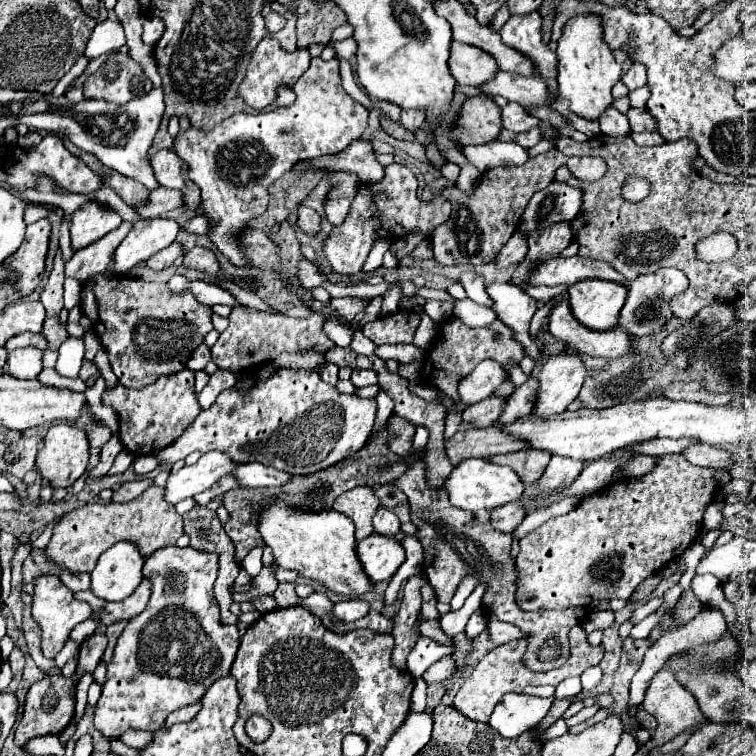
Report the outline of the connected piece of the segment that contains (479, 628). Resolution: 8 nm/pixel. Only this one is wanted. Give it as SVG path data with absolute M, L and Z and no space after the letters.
M477 610L477 612L469 618L469 622L467 622L467 626L465 626L465 634L467 634L469 638L477 638L485 628L487 628L485 612L483 612L483 610Z

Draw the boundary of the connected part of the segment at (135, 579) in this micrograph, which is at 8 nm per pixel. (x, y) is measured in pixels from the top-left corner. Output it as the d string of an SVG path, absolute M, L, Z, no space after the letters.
M117 542L105 550L91 572L91 590L95 596L107 602L125 600L141 584L143 554L133 542Z

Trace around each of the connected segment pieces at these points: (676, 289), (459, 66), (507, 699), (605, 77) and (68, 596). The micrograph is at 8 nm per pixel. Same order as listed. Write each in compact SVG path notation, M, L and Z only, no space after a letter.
M663 268L663 270L657 270L655 274L641 274L629 286L627 300L623 304L623 310L619 312L617 328L635 338L661 332L665 324L675 316L671 310L671 300L677 298L685 288L687 288L687 276L677 268Z
M453 40L449 68L461 86L483 86L495 78L499 64L485 50Z
M505 694L503 700L495 706L495 712L489 718L489 726L495 728L505 738L515 738L525 730L537 726L551 706L551 698L527 696L527 694Z
M583 12L569 18L563 34L557 40L557 70L559 70L559 96L569 100L571 112L577 116L597 120L599 114L613 102L611 88L621 78L621 66L615 62L611 48L603 42L603 20L599 14Z
M45 574L35 580L35 594L33 594L33 618L37 620L41 628L41 648L47 658L55 658L63 644L69 640L69 632L79 624L85 622L91 616L91 606L87 602L81 602L75 598L75 592L69 590L63 582L59 582L59 576Z

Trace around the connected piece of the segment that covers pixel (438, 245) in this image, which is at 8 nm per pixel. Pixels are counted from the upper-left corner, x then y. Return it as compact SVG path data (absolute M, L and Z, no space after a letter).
M557 148L539 154L531 160L527 160L523 166L499 166L493 170L487 170L481 176L481 182L477 190L471 196L461 194L453 184L441 190L441 196L451 202L451 224L441 224L435 228L431 236L431 246L435 260L445 266L459 266L459 264L485 264L495 260L499 250L507 244L511 234L519 226L519 218L531 200L531 196L547 188L555 180L555 170L559 166L567 166L577 178L581 180L599 180L607 172L607 164L601 158L583 156L583 158L569 158L561 154Z

